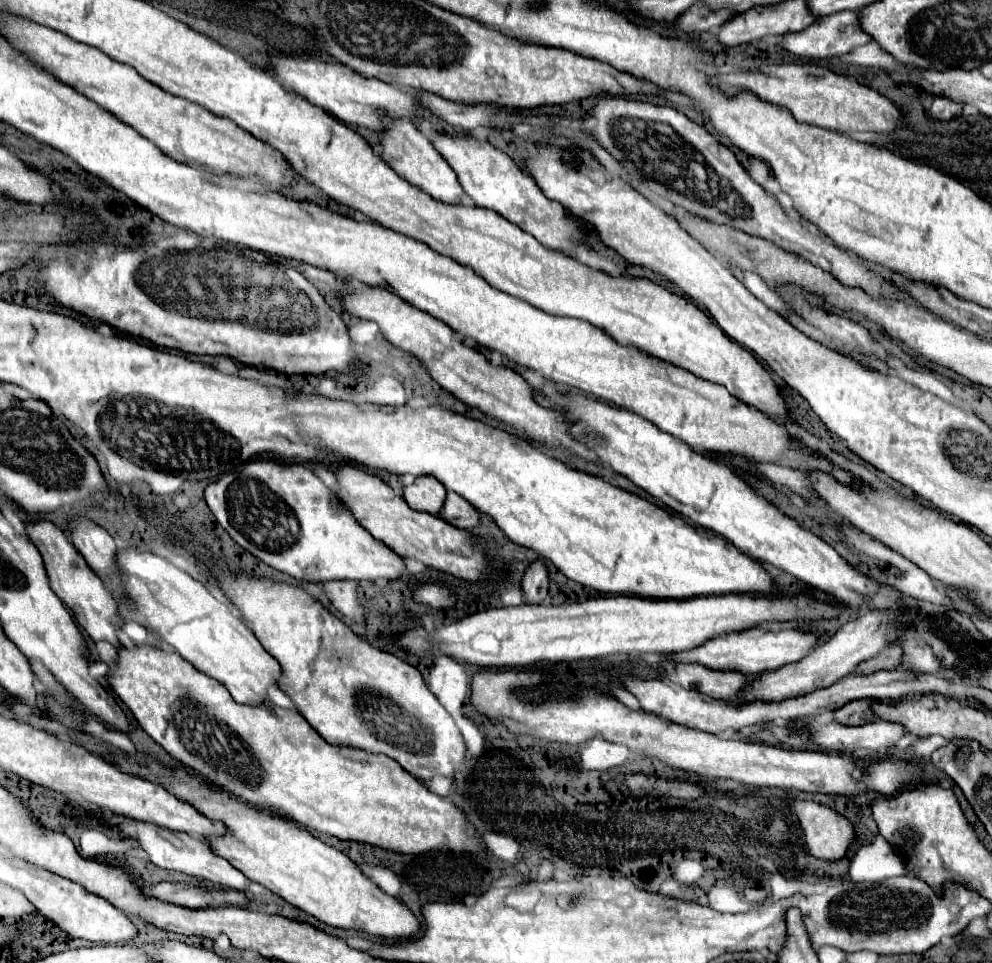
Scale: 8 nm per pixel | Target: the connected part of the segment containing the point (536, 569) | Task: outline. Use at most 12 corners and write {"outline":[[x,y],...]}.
{"outline":[[534,562],[522,592],[528,604],[542,604],[548,594],[548,572]]}

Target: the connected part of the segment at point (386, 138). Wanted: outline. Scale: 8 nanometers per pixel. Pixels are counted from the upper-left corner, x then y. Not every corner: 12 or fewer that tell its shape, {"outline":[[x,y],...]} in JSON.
{"outline":[[388,120],[382,158],[436,200],[458,204],[456,172],[408,120]]}

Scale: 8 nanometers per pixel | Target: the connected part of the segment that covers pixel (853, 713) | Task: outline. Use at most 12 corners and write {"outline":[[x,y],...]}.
{"outline":[[856,700],[834,710],[834,720],[844,726],[872,722],[868,702]]}

